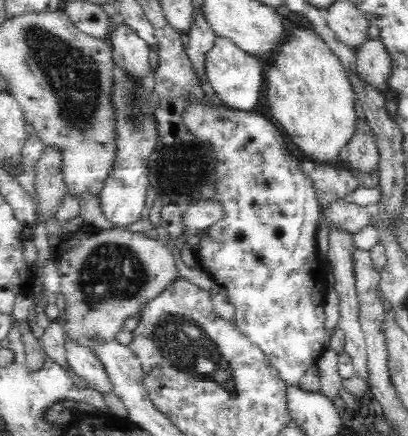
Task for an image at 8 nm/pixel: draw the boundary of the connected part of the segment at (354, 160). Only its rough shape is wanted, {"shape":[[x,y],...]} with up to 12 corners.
{"shape":[[355,118],[345,144],[347,164],[370,172],[378,166],[376,136]]}

